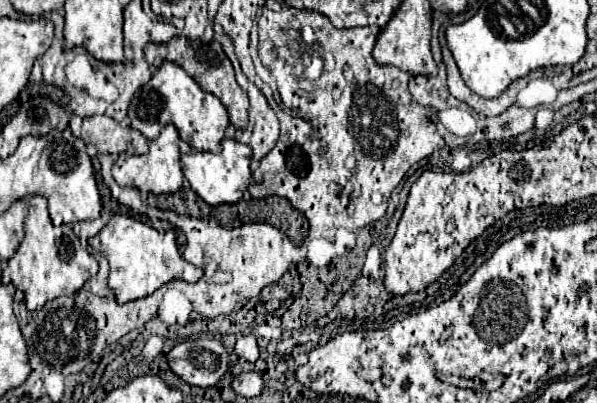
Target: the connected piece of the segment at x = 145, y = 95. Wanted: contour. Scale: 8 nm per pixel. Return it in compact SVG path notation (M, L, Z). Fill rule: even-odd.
M165 60L153 78L141 86L129 106L131 128L139 130L145 138L155 140L167 124L175 124L183 142L191 144L195 150L219 152L225 128L229 126L229 116L221 100L205 92L179 64Z

